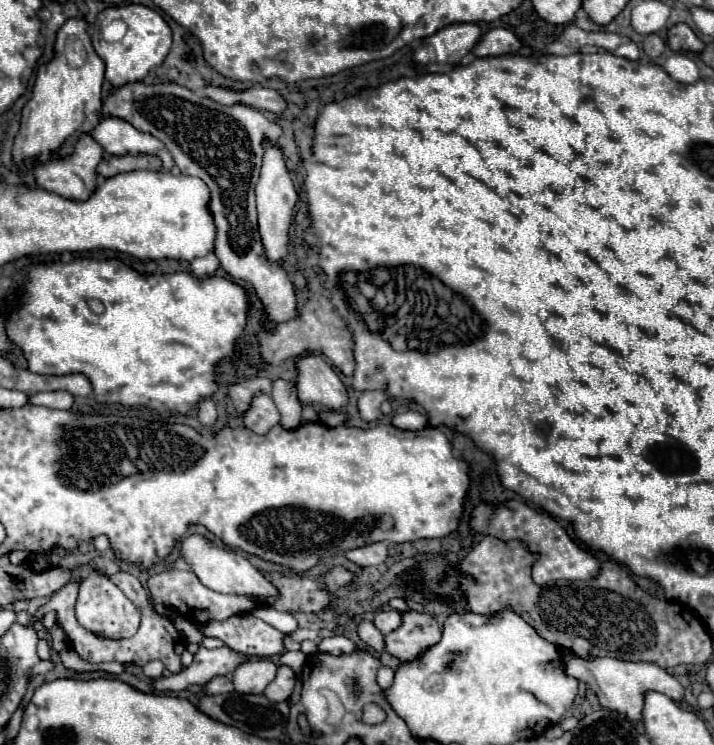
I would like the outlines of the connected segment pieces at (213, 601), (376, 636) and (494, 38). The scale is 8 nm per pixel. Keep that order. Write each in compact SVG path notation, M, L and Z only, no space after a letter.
M168 569L158 575L152 575L148 579L148 589L158 603L178 609L192 623L206 623L212 619L220 621L238 613L248 613L256 607L256 603L260 603L258 599L252 599L252 597L238 597L238 595L224 595L224 593L210 591L198 581L198 577L192 571L180 571L180 569Z
M360 621L358 623L358 637L366 643L366 645L370 645L370 647L374 647L376 651L382 651L384 649L384 635L374 627L374 623L372 621Z
M496 27L490 29L482 41L478 41L478 45L474 47L474 55L476 57L494 57L494 55L512 55L522 47L522 41L504 27Z

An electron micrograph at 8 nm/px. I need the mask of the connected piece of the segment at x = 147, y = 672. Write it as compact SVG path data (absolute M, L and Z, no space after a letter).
M151 661L142 667L145 676L156 679L163 675L166 668L161 661Z

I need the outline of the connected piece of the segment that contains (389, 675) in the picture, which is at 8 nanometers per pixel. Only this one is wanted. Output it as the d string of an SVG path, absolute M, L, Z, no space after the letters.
M380 667L380 669L378 669L376 683L378 683L382 689L390 687L390 685L392 685L392 679L394 679L394 671L392 671L390 667Z

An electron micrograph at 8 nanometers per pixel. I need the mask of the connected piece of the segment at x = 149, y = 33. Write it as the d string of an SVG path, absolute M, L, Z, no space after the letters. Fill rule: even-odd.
M130 3L130 5L112 5L112 7L106 7L104 11L98 13L92 43L94 43L96 53L106 63L106 79L114 87L118 87L118 85L124 85L124 83L130 83L130 81L144 79L146 73L152 67L156 67L164 61L164 57L168 55L172 45L172 31L168 27L168 23L162 19L162 15L156 13L154 9L146 7L146 5L134 5L134 3ZM114 19L124 19L128 23L128 31L126 31L124 39L118 45L106 43L100 37L100 29L104 25L108 25L110 21L114 21Z

